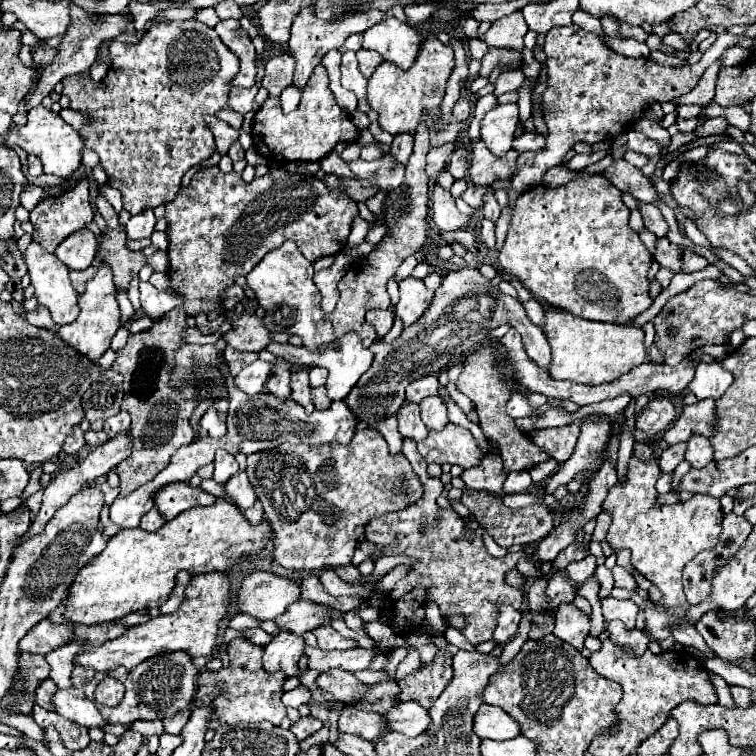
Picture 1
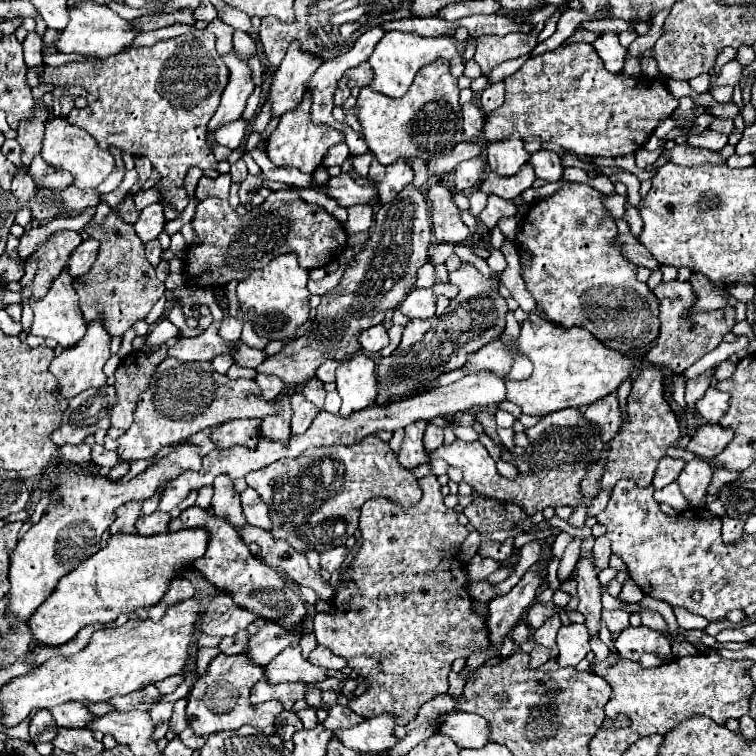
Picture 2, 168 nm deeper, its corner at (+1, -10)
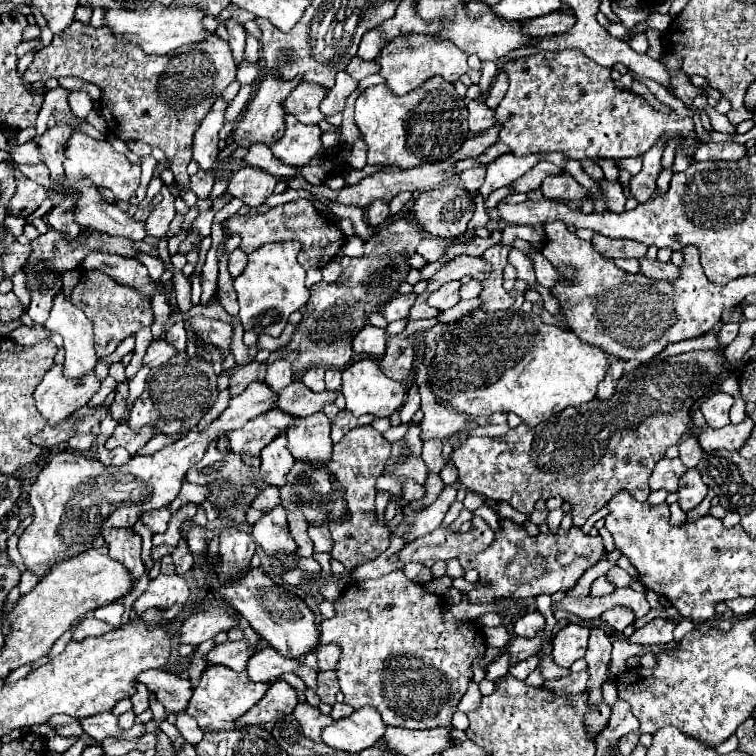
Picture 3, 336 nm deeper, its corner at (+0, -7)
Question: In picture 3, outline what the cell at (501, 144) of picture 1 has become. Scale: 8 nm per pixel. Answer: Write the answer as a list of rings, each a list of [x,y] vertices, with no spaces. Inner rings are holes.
[[[507,153],[487,165],[487,177],[485,177],[485,183],[479,189],[479,193],[483,197],[487,197],[491,191],[511,185],[515,179],[525,175],[539,161],[551,161],[557,167],[565,167],[563,153],[539,153],[539,155],[521,155],[521,157],[515,153]]]

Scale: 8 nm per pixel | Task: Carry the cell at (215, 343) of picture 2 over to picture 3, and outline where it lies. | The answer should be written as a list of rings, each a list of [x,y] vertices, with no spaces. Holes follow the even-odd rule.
[[[151,341],[151,345],[147,347],[147,353],[143,357],[143,365],[149,367],[159,367],[163,363],[167,363],[171,357],[175,357],[179,351],[167,343],[167,341]]]

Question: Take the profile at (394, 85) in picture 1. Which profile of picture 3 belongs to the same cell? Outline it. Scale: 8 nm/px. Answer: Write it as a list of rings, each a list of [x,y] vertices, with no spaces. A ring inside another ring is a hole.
[[[435,75],[423,87],[397,97],[385,85],[365,89],[355,103],[355,123],[367,143],[369,165],[397,165],[401,169],[449,159],[467,139],[467,109],[455,95],[453,83]]]

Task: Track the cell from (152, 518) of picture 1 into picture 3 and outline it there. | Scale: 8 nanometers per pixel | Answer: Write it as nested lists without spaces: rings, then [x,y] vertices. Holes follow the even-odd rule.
[[[163,507],[159,511],[145,511],[143,523],[151,529],[151,533],[163,533],[167,529],[167,523],[171,519],[171,509]]]

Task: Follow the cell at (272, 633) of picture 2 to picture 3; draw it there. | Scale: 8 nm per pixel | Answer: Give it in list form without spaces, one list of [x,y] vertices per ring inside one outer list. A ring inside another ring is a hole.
[[[263,637],[257,639],[255,645],[247,645],[245,639],[237,641],[237,643],[231,643],[231,641],[225,641],[223,645],[217,645],[215,649],[211,649],[207,653],[207,663],[209,665],[225,665],[237,673],[245,671],[247,669],[247,659],[251,659],[251,655],[263,647],[267,647],[269,643],[263,641]]]

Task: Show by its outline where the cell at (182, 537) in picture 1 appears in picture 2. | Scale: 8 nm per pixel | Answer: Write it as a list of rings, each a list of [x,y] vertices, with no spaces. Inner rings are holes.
[[[204,530],[162,532],[158,536],[110,536],[108,546],[62,576],[52,594],[28,618],[32,640],[40,646],[62,646],[84,626],[106,626],[126,612],[158,604],[170,578],[184,572],[190,566],[190,560],[200,558],[206,544],[208,534]]]

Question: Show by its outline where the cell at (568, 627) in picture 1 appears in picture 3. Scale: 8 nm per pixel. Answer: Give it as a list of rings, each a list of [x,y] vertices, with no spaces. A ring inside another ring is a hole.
[[[569,623],[553,639],[553,659],[559,667],[571,667],[587,651],[589,629],[585,625]]]

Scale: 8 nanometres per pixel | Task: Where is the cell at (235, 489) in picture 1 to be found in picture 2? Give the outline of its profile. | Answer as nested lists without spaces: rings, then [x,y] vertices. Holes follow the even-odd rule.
[[[246,488],[240,494],[240,500],[242,500],[242,510],[246,516],[246,522],[250,526],[258,526],[262,530],[272,528],[272,522],[268,516],[268,506],[262,502],[262,498],[258,496],[258,492],[254,488]]]

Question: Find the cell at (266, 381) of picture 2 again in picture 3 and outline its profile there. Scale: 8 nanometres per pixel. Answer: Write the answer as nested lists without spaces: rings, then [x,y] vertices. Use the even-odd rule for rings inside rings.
[[[287,355],[285,359],[279,359],[279,361],[275,361],[273,365],[269,365],[265,383],[267,383],[273,391],[281,391],[283,387],[287,387],[287,385],[293,381],[291,361],[293,361],[293,355]]]

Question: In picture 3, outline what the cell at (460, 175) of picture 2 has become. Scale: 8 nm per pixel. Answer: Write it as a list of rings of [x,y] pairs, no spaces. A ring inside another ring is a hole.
[[[471,167],[471,169],[463,171],[463,173],[459,175],[459,179],[463,181],[465,189],[467,189],[471,195],[475,195],[475,193],[479,191],[479,187],[483,185],[483,179],[485,179],[485,169],[483,169],[483,167]]]

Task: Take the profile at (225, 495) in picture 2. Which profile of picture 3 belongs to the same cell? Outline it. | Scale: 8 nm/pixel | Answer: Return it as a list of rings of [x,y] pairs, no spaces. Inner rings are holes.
[[[225,527],[219,533],[219,559],[221,559],[221,575],[231,579],[231,575],[243,573],[257,545],[247,531],[239,531],[235,527]]]

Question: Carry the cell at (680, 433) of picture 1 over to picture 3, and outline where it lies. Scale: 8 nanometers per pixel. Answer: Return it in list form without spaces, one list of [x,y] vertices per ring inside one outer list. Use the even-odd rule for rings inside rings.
[[[747,417],[743,419],[739,425],[725,425],[725,427],[719,427],[719,429],[713,429],[713,427],[705,427],[699,435],[699,445],[703,447],[703,451],[721,451],[721,449],[727,449],[727,451],[739,451],[745,443],[745,439],[751,435],[751,429],[753,429],[753,421]]]

